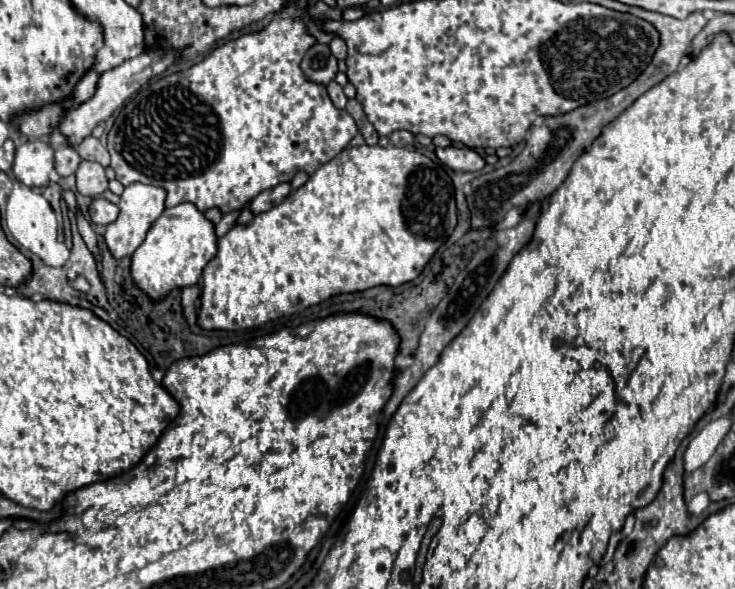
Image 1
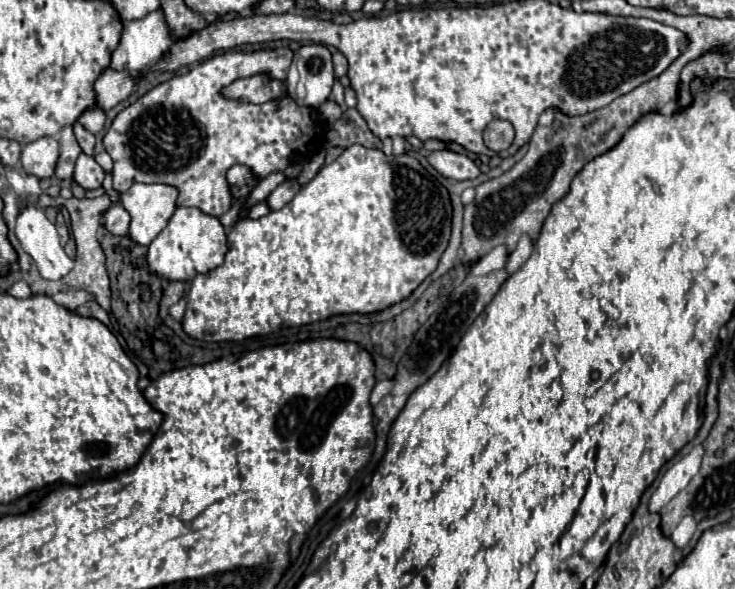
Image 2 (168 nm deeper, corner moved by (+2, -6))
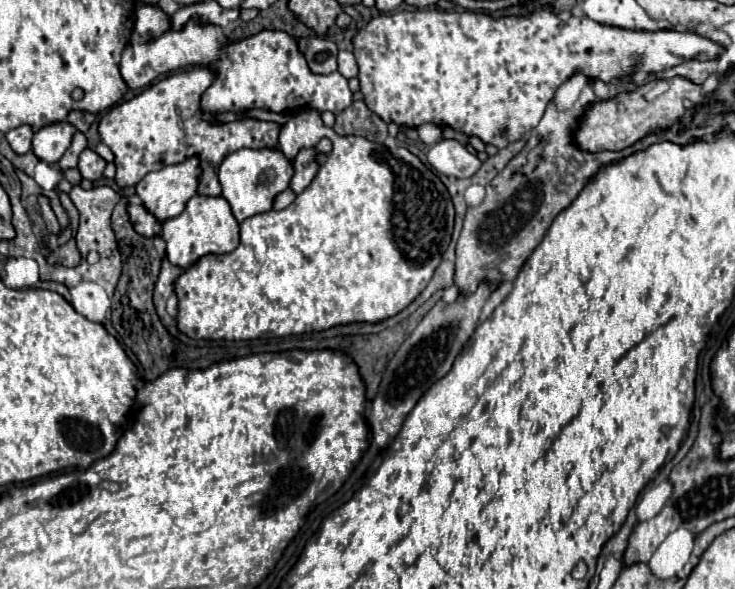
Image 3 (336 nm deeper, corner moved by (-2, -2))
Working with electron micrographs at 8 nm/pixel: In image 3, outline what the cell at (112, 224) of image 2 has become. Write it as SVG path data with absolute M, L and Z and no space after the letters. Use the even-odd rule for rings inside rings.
M136 194L129 197L128 204L129 217L131 217L135 231L139 235L145 235L145 237L157 237L161 233L163 223L155 221L155 217L151 217L151 213L147 213L147 209Z

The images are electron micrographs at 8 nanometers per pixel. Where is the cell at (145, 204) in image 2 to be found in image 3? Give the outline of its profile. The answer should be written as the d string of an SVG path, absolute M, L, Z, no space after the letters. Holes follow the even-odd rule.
M189 157L183 163L175 163L175 165L167 165L159 171L149 173L147 177L143 177L137 185L135 191L137 195L143 199L145 207L159 219L159 221L167 221L171 217L177 217L187 201L197 193L197 185L199 185L199 175L201 175L201 165L197 157Z

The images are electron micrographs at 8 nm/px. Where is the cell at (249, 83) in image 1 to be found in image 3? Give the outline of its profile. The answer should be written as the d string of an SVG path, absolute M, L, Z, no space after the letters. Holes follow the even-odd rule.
M195 67L189 71L173 73L157 83L153 83L143 93L135 95L129 101L115 105L103 119L99 121L99 135L101 141L113 151L117 175L115 183L119 187L133 187L137 185L147 173L159 171L161 167L181 163L193 155L201 157L201 183L199 195L221 195L221 185L217 181L219 163L233 151L241 147L263 149L263 147L277 147L279 139L279 125L245 119L233 121L225 125L209 125L201 119L199 101L205 89L213 83L213 73L205 67Z

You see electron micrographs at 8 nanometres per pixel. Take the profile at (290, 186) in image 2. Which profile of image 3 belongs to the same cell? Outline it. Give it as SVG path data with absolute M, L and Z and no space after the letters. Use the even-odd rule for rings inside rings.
M301 149L295 157L295 175L291 179L291 189L295 193L301 193L317 175L319 171L319 151L317 149Z

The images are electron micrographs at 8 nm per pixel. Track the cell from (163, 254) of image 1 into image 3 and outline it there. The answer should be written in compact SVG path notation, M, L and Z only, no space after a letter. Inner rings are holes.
M195 195L189 199L185 211L163 223L161 237L167 243L167 257L173 265L187 269L199 257L209 253L231 253L239 245L239 221L231 213L225 197Z

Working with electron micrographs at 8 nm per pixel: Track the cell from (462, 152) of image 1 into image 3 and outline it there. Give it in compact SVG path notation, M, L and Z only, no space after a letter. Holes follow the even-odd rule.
M441 139L427 153L429 163L447 177L471 177L481 167L481 161L455 139Z

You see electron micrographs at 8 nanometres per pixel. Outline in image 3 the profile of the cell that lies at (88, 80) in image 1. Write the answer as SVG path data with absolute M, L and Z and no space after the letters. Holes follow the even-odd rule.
M137 1L135 29L119 63L121 75L129 89L143 89L159 75L187 65L209 67L215 73L213 83L203 93L199 103L207 113L267 109L273 113L331 111L333 115L339 115L353 101L347 79L337 71L329 75L311 73L303 53L299 53L297 39L285 31L263 29L253 37L231 43L219 25L201 23L199 17L191 17L181 29L173 29L171 17L163 13L159 5Z

